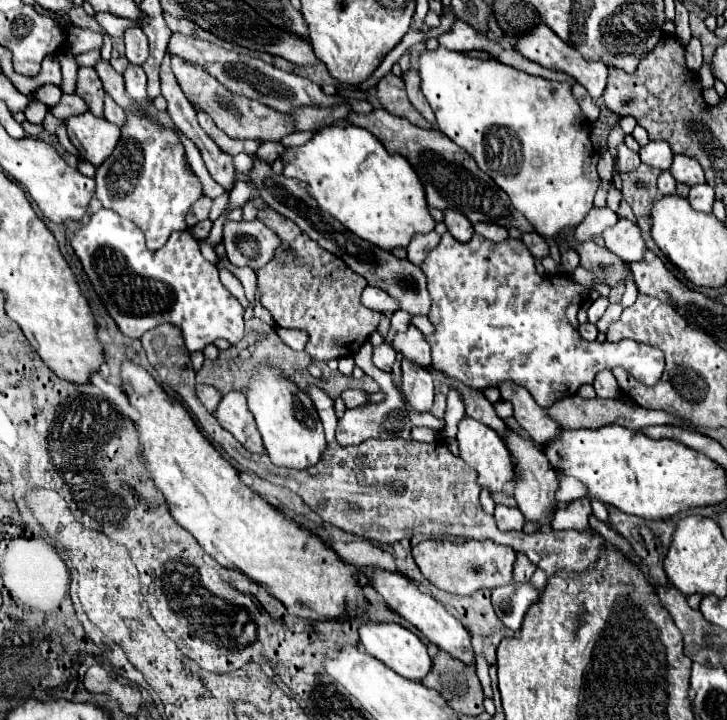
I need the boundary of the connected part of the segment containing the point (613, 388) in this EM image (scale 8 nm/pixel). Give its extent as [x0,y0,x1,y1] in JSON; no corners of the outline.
[595,370,619,398]

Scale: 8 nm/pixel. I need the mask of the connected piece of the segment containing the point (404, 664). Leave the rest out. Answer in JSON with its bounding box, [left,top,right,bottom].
[359,622,433,682]

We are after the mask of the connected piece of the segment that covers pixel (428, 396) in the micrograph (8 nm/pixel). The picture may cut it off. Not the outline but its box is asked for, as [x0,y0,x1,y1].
[401,358,435,412]

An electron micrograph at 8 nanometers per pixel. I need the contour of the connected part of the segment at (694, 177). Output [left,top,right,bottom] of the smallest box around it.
[669,154,705,186]

